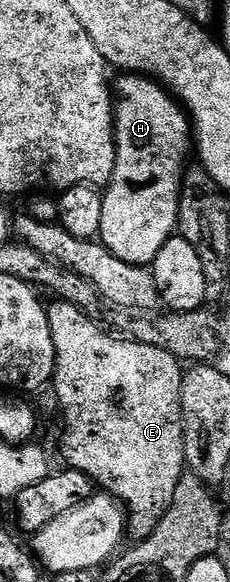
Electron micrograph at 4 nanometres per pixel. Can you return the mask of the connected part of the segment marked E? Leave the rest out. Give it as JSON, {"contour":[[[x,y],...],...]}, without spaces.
{"contour":[[[60,299],[54,300],[48,306],[49,326],[51,335],[55,339],[55,355],[57,356],[57,370],[53,373],[51,389],[57,392],[61,400],[61,409],[65,412],[65,434],[61,437],[61,453],[65,456],[64,464],[70,469],[83,471],[93,480],[94,486],[100,487],[104,492],[114,496],[123,503],[127,514],[127,533],[133,539],[144,539],[153,534],[153,528],[163,519],[163,515],[171,507],[171,499],[175,495],[175,487],[179,487],[179,479],[186,476],[187,466],[185,464],[185,424],[183,423],[183,411],[181,410],[181,379],[183,376],[182,362],[177,360],[165,349],[154,345],[144,345],[142,341],[128,339],[120,341],[109,333],[104,333],[92,320],[90,314],[84,313],[82,309],[76,309]]]}

